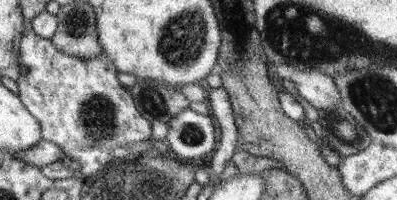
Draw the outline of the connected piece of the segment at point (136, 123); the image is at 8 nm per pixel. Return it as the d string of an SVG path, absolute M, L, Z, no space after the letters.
M32 31L22 36L18 54L28 69L16 82L21 102L40 120L44 140L63 148L67 161L80 164L84 180L91 181L115 162L115 148L152 138L151 123L141 116L132 93L122 86L113 60L105 53L92 60L66 55L50 39Z

